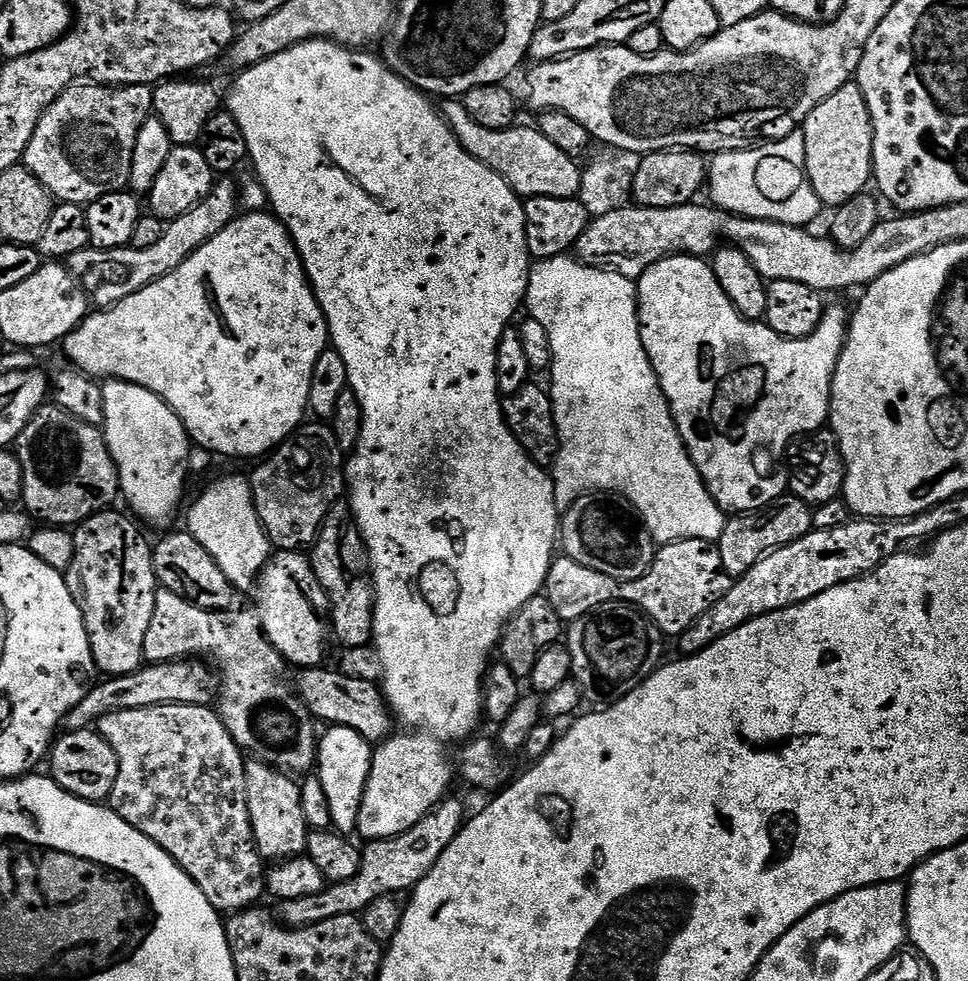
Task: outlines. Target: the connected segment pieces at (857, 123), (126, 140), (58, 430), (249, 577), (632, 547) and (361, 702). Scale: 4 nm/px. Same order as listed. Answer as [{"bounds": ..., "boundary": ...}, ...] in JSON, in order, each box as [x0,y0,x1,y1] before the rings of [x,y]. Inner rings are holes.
[{"bounds":[802,82,874,210],"boundary":[[[855,82],[844,84],[830,98],[826,98],[805,118],[802,131],[806,146],[806,174],[814,194],[818,194],[821,205],[835,210],[850,198],[861,195],[873,179],[872,155],[874,134],[870,110],[866,98]]]},{"bounds":[23,82,152,205],"boundary":[[[77,82],[65,90],[44,111],[34,138],[24,152],[23,167],[30,169],[46,186],[46,190],[57,201],[65,204],[90,205],[102,194],[123,192],[128,188],[130,162],[134,162],[134,142],[138,142],[138,130],[150,119],[152,112],[152,88],[147,84],[125,84],[105,86],[91,82]]]},{"bounds":[14,406,121,526],"boundary":[[[45,406],[37,410],[30,422],[20,431],[20,437],[14,441],[14,451],[22,462],[24,478],[23,507],[37,521],[48,526],[75,526],[90,518],[96,512],[111,509],[112,504],[121,495],[120,475],[103,431],[95,424],[82,422],[66,410],[55,406]]]},{"bounds":[186,476,274,594],"boundary":[[[224,476],[216,480],[196,501],[188,512],[186,530],[222,566],[222,574],[230,578],[237,593],[244,594],[257,587],[260,572],[268,565],[274,545],[264,533],[258,510],[252,501],[252,485],[249,477]]]},{"bounds":[558,492,658,580],"boundary":[[[589,492],[563,509],[558,544],[563,555],[574,558],[574,562],[619,580],[637,580],[645,576],[658,551],[658,545],[640,520],[636,507],[611,492]]]},{"bounds":[299,666,393,746],"boundary":[[[328,666],[306,668],[299,675],[300,698],[304,705],[312,711],[313,717],[317,721],[325,720],[325,725],[354,730],[358,734],[362,734],[362,738],[366,738],[368,743],[373,746],[379,745],[393,735],[392,709],[388,707],[388,701],[385,700],[383,691],[375,683],[347,677],[339,670],[331,672]]]}]

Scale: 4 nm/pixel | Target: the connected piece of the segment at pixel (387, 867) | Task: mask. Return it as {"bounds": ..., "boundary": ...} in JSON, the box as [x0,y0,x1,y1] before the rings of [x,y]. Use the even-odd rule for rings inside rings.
{"bounds":[279,799,466,928],"boundary":[[[452,799],[441,800],[431,814],[423,816],[400,836],[367,841],[360,853],[360,869],[358,874],[354,874],[354,878],[341,884],[328,884],[321,892],[310,894],[307,898],[279,901],[279,919],[293,928],[305,928],[311,924],[326,922],[330,918],[363,914],[370,902],[386,894],[411,893],[416,884],[422,882],[422,878],[426,878],[430,870],[434,870],[434,862],[442,858],[446,846],[454,842],[466,823],[463,802]]]}

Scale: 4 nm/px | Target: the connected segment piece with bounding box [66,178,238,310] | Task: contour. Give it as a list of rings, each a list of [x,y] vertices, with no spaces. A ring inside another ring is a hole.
[[[220,178],[215,181],[212,195],[206,197],[194,210],[182,214],[177,220],[171,221],[165,227],[162,238],[158,238],[158,246],[149,248],[84,248],[78,254],[67,257],[66,267],[83,288],[89,301],[97,309],[114,307],[122,298],[130,298],[130,294],[138,294],[146,286],[158,282],[166,274],[178,270],[190,254],[210,242],[214,234],[222,234],[226,226],[230,226],[238,215],[238,184],[232,178]],[[237,208],[237,209],[236,209]]]

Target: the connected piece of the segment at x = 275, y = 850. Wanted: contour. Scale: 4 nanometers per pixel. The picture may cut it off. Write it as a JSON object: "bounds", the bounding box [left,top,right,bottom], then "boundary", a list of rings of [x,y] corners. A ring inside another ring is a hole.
{"bounds":[245,758,308,862],"boundary":[[[252,758],[245,763],[246,800],[250,806],[250,822],[254,830],[260,857],[266,862],[292,860],[308,851],[306,814],[300,805],[300,784],[289,773],[271,768],[268,764]]]}

